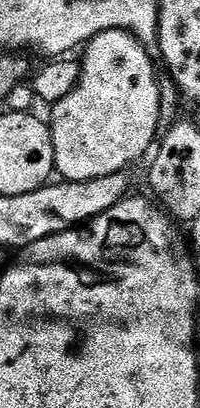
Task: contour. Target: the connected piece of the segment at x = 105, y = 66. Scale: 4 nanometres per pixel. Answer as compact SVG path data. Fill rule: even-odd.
M113 29L97 34L86 43L82 53L82 73L78 84L53 105L50 110L51 117L49 116L55 173L65 181L101 179L101 175L113 175L130 170L129 167L134 161L141 160L143 156L146 158L152 152L161 133L161 78L155 74L156 58L150 57L152 54L149 49L140 43L134 34Z

